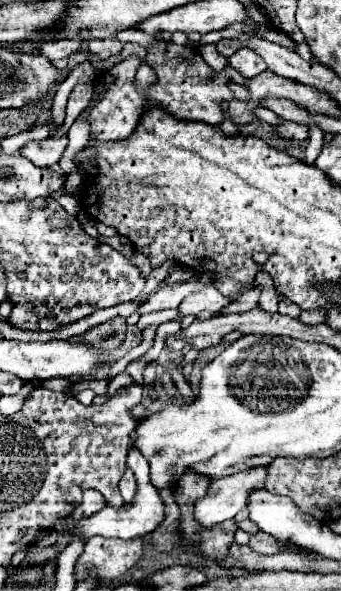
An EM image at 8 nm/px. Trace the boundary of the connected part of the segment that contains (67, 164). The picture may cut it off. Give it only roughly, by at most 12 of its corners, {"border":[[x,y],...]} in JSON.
{"border":[[80,114],[68,130],[62,170],[76,172],[74,156],[88,146],[88,116]]}

